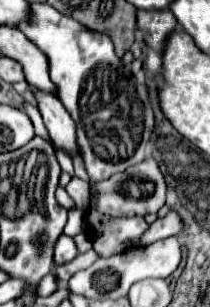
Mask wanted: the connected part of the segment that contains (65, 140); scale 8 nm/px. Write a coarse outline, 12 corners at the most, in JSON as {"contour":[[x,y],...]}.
{"contour":[[37,95],[53,145],[81,157],[77,127],[55,95]]}

